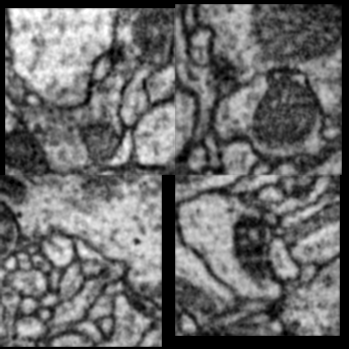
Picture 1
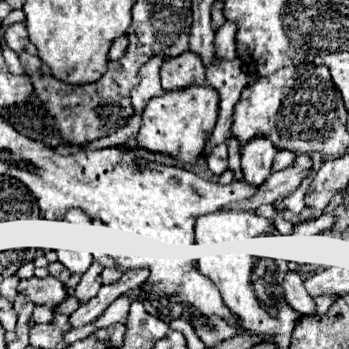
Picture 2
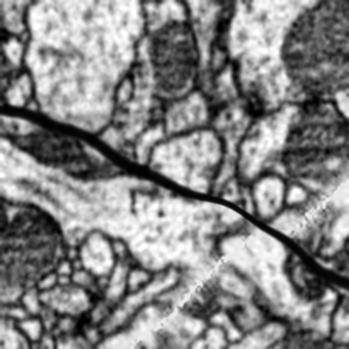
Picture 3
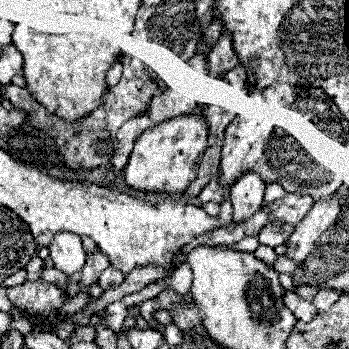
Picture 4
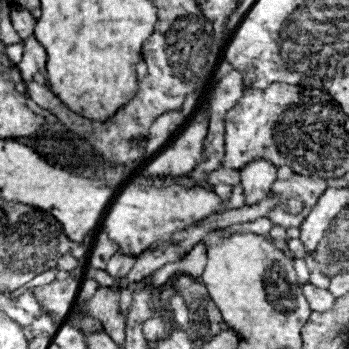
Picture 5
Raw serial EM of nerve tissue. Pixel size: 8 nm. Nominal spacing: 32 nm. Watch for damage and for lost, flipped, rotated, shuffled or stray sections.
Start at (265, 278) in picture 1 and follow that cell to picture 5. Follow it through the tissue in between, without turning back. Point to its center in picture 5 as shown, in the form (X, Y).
(251, 280)

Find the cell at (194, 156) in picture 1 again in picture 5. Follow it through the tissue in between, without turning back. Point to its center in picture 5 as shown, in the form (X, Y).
(231, 177)

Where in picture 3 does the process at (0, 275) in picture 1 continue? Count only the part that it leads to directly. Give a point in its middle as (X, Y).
(30, 301)

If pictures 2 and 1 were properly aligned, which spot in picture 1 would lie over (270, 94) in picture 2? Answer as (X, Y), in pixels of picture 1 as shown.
(246, 102)

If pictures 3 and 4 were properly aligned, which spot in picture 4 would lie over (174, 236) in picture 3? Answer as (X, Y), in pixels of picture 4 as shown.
(145, 240)

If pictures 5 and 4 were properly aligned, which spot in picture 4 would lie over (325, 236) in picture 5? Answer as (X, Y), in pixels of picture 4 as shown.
(310, 252)

